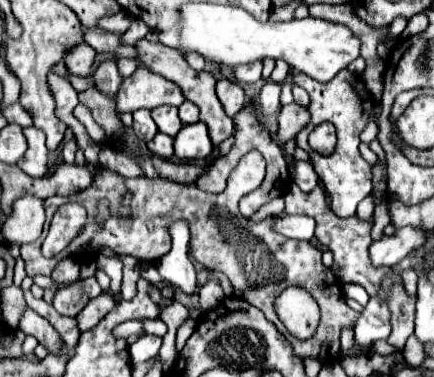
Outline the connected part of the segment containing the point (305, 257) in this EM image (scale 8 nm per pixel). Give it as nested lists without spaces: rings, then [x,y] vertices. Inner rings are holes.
[[[103,167],[87,189],[67,195],[67,197],[53,195],[45,200],[46,220],[43,231],[35,243],[21,245],[21,257],[25,261],[25,269],[27,269],[29,277],[35,277],[37,273],[51,275],[51,271],[57,267],[57,263],[63,261],[65,257],[71,257],[71,253],[75,259],[87,261],[89,253],[91,253],[91,259],[95,259],[103,249],[111,249],[113,253],[133,255],[139,261],[157,261],[171,249],[169,223],[177,221],[177,219],[185,219],[191,227],[191,255],[205,269],[225,273],[227,279],[231,281],[233,289],[243,291],[243,297],[251,305],[259,307],[265,313],[265,317],[275,323],[279,333],[287,337],[287,341],[293,345],[293,349],[299,357],[315,357],[319,361],[337,359],[339,351],[341,351],[339,333],[343,327],[353,327],[359,313],[353,311],[351,307],[347,307],[347,303],[343,301],[341,283],[331,273],[331,269],[323,267],[321,251],[317,247],[313,247],[309,241],[289,239],[289,237],[283,237],[283,235],[271,231],[269,217],[263,219],[259,225],[251,227],[251,225],[247,225],[247,217],[241,217],[241,215],[233,217],[233,215],[225,213],[227,209],[221,209],[223,205],[219,205],[219,203],[221,203],[221,199],[217,201],[215,195],[197,189],[197,185],[181,185],[181,183],[175,183],[169,179],[163,179],[163,181],[159,181],[159,179],[151,181],[145,177],[127,179],[127,177],[121,177],[119,173]],[[125,195],[131,195],[129,217],[119,215]],[[101,199],[109,201],[109,211],[111,211],[111,215],[105,223],[97,223],[97,211],[99,211]],[[67,201],[77,201],[77,203],[85,205],[91,231],[83,231],[63,253],[59,253],[53,259],[47,259],[41,255],[41,241],[44,241],[47,235],[47,227],[49,227],[53,213]],[[209,211],[221,211],[221,213],[209,217]],[[291,285],[307,289],[307,293],[313,293],[313,299],[317,301],[317,305],[321,309],[321,321],[315,331],[315,337],[311,337],[307,341],[299,341],[297,337],[293,337],[275,313],[275,299],[279,297],[279,293],[283,289],[287,289]]]

